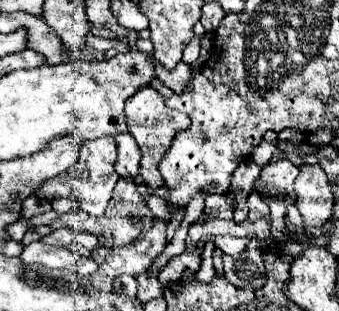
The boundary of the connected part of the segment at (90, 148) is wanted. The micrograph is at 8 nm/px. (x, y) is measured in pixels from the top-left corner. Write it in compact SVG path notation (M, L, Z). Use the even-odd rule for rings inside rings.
M112 136L98 138L98 140L86 140L86 142L82 142L80 160L68 172L60 174L60 176L56 176L48 182L42 182L42 186L36 188L34 196L36 198L48 198L48 200L52 200L52 198L72 198L90 216L102 216L108 200L112 198L114 184L120 178L114 170L114 162L116 162L116 140ZM74 168L78 168L78 174L74 174Z

